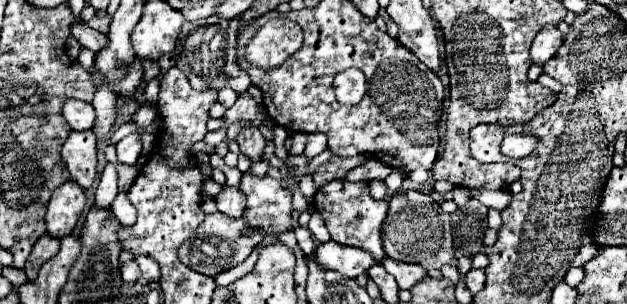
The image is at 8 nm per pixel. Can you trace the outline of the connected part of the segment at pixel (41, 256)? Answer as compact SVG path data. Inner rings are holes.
M44 234L44 236L34 244L34 248L32 248L32 252L30 252L28 260L26 260L26 268L24 268L30 282L38 276L40 266L42 266L46 260L50 260L52 256L56 256L58 250L60 250L60 240L56 240L54 236L48 236L48 234Z

